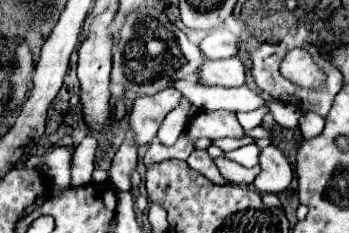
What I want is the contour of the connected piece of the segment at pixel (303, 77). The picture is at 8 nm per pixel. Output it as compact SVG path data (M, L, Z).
M293 49L287 53L281 65L281 73L299 87L319 87L323 83L323 73L313 63L311 55L303 49Z

